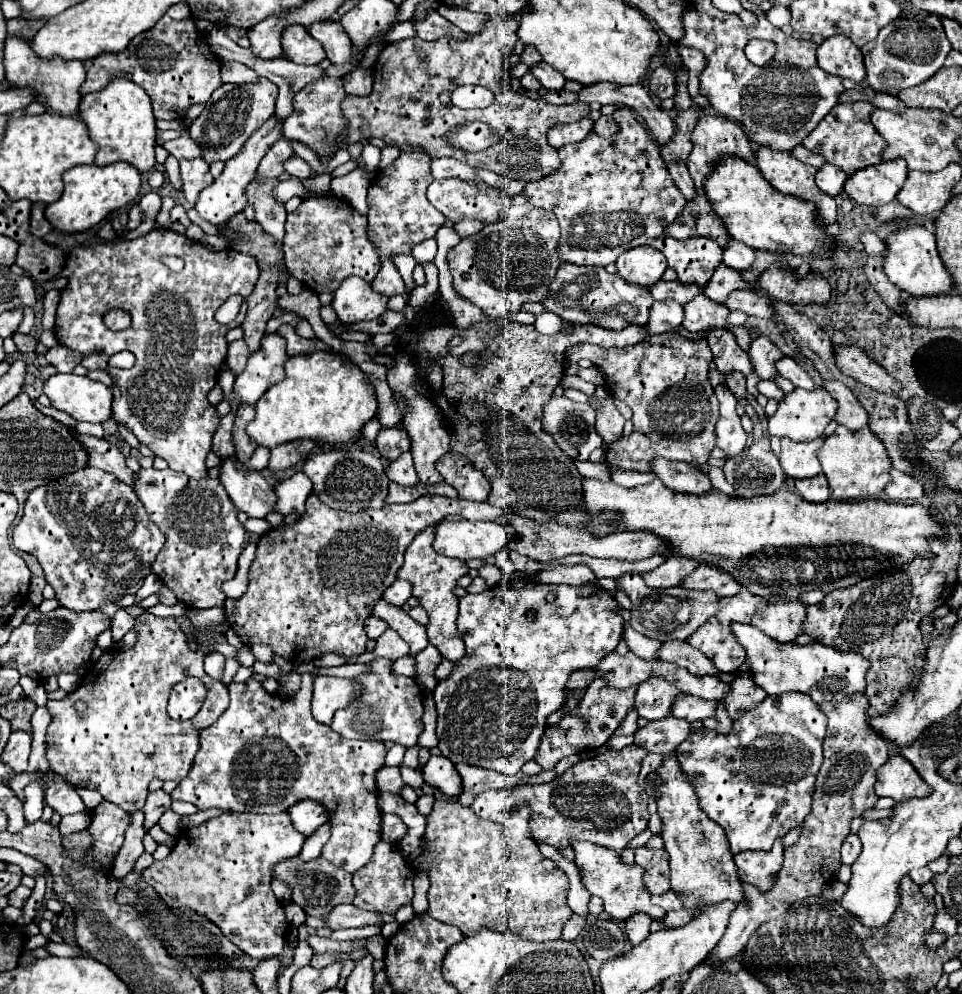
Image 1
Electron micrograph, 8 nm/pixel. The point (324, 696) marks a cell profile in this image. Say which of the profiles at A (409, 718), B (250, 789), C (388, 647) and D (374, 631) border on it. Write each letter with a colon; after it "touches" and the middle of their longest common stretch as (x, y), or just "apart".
A: touches (349, 702)
B: touches (310, 706)
C: apart
D: apart

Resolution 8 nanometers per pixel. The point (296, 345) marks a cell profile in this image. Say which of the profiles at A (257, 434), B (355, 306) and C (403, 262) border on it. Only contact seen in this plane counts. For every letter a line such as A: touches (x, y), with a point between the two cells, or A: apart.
A: touches (307, 353)
B: apart
C: apart

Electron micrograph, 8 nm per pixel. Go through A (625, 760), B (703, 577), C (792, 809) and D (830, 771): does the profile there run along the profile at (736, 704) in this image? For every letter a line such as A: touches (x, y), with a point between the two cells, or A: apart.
A: apart
B: apart
C: touches (751, 709)
D: apart

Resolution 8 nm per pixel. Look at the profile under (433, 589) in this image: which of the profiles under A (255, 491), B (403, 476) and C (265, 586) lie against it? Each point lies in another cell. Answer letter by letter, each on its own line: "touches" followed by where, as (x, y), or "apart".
A: apart
B: apart
C: touches (408, 545)

